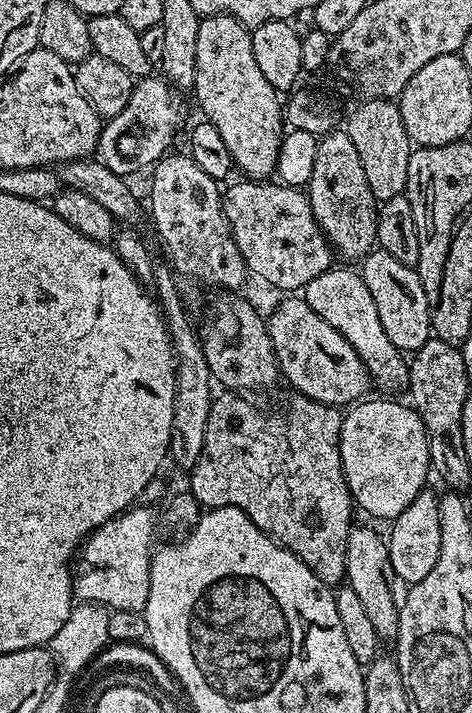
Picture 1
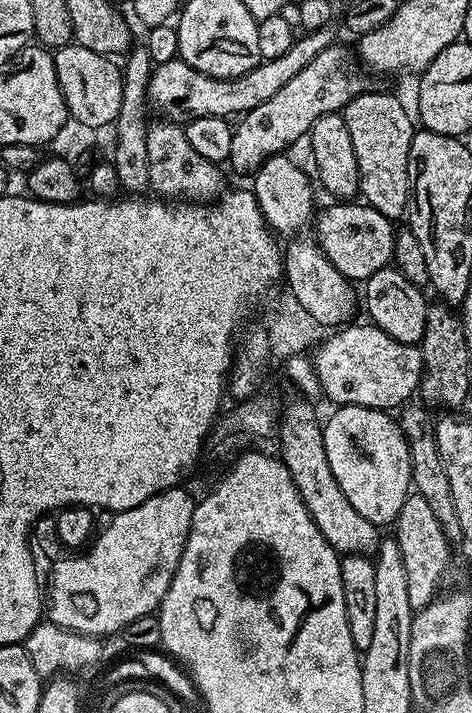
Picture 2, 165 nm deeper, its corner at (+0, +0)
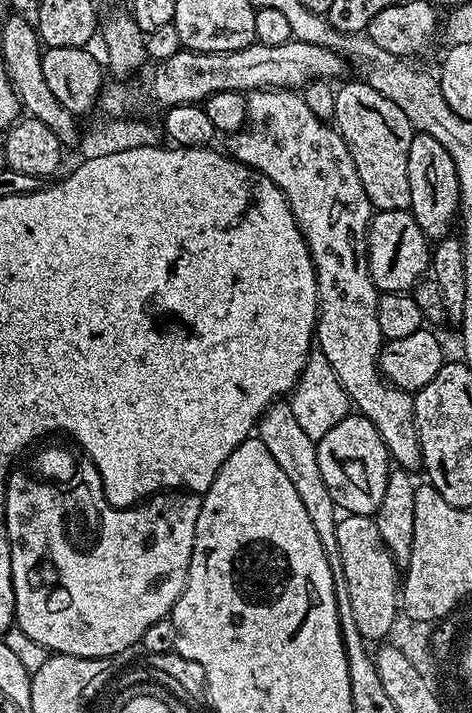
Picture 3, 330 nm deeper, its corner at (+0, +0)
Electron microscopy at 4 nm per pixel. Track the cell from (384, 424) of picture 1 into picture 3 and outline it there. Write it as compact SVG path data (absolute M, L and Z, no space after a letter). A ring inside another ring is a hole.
M359 414L346 415L316 445L318 466L322 470L322 479L326 481L326 490L334 498L337 509L353 516L375 517L378 506L382 506L382 494L386 494L386 482L390 471L390 457L382 442L382 434L374 430L374 422Z

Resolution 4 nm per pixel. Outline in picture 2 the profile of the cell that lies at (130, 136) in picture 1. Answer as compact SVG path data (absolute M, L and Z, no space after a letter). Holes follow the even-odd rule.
M331 27L313 32L304 32L296 38L290 48L284 54L270 58L261 59L254 70L250 70L241 76L235 76L227 80L226 78L214 78L194 70L179 58L157 64L153 67L150 75L147 91L147 101L161 112L163 119L168 122L187 122L194 118L214 118L223 116L225 118L240 118L245 113L254 110L256 106L267 102L271 97L286 85L294 75L301 73L303 69L314 58L321 54L322 50L334 44Z

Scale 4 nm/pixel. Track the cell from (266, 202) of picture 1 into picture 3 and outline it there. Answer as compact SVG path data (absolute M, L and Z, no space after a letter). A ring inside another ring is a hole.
M408 210L377 211L368 227L368 269L377 292L407 292L430 268L430 240Z

